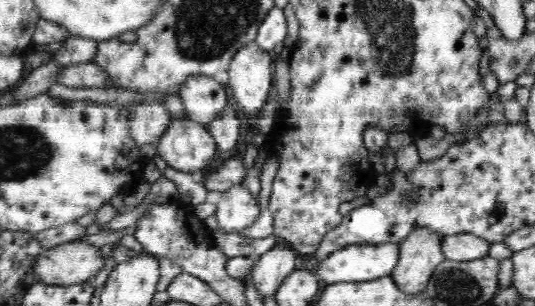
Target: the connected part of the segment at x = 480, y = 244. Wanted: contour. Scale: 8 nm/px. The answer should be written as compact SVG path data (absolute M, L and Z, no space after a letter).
M473 233L444 235L441 251L446 260L472 261L488 256L491 243Z

